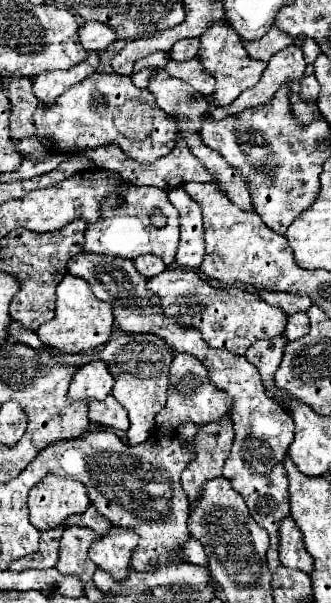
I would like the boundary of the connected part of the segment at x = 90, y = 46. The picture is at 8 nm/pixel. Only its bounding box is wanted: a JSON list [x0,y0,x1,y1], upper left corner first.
[79,22,115,52]

